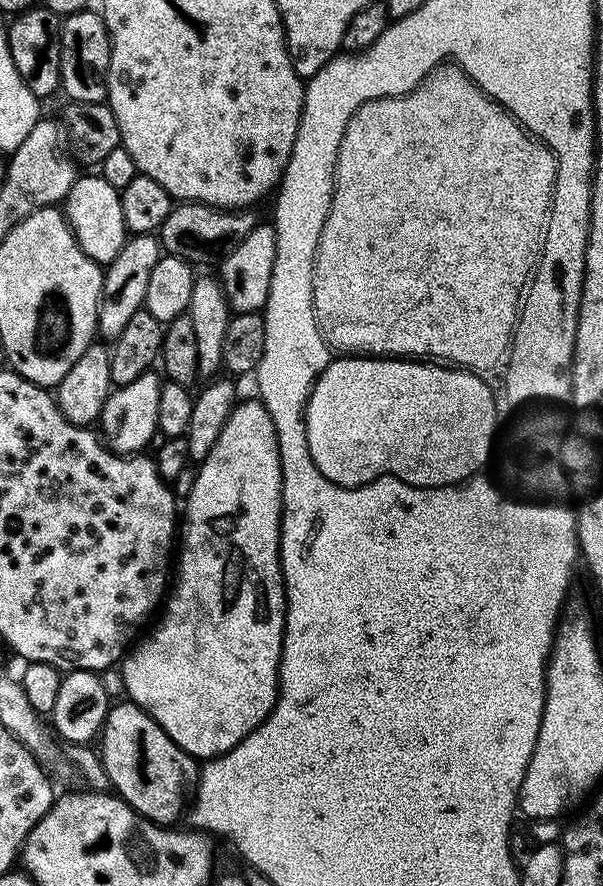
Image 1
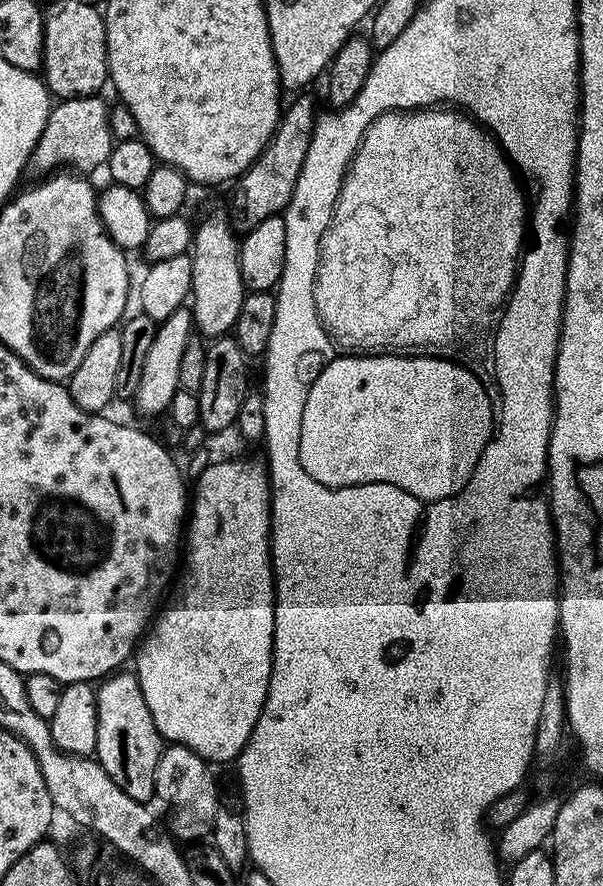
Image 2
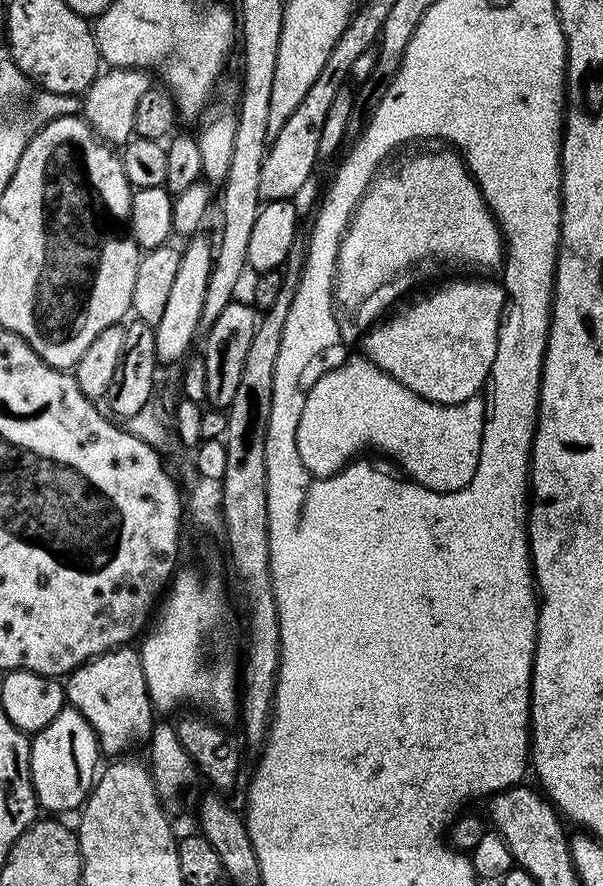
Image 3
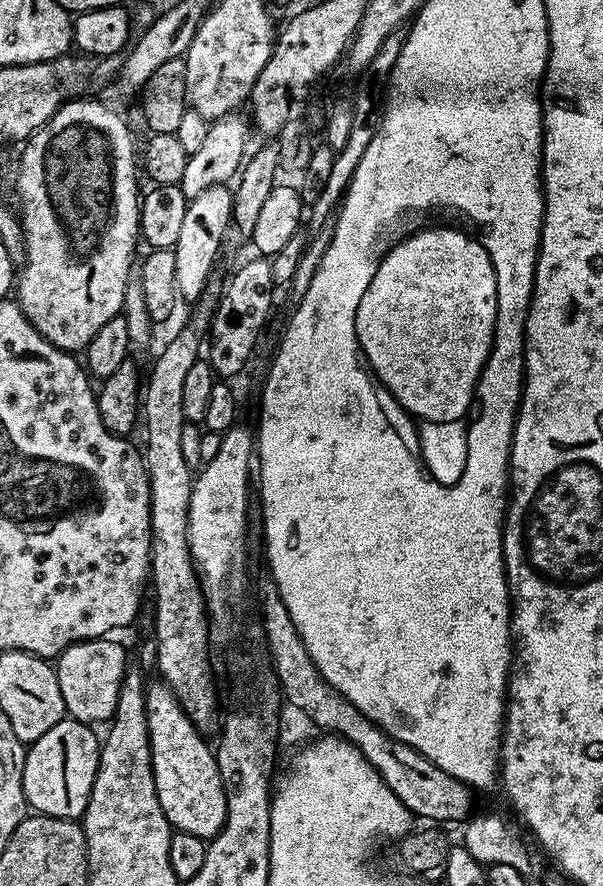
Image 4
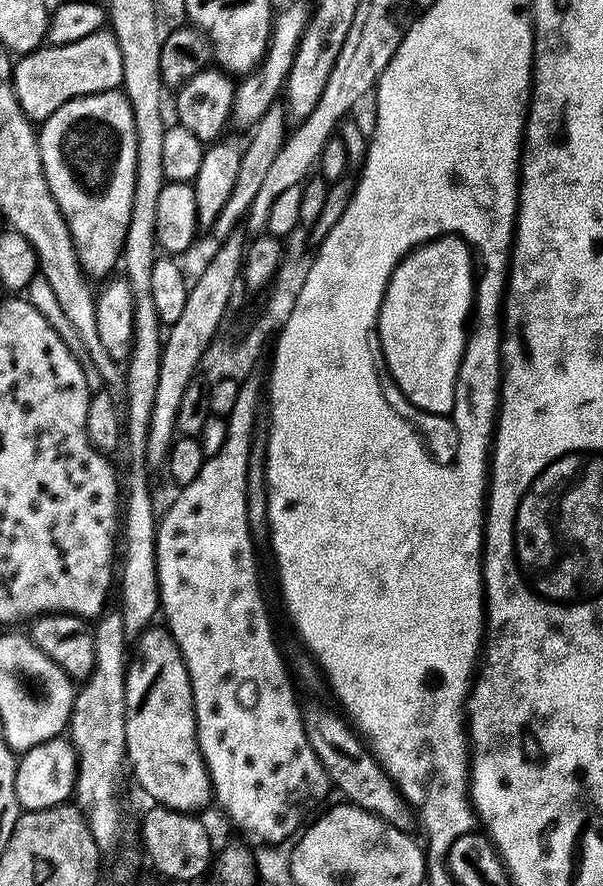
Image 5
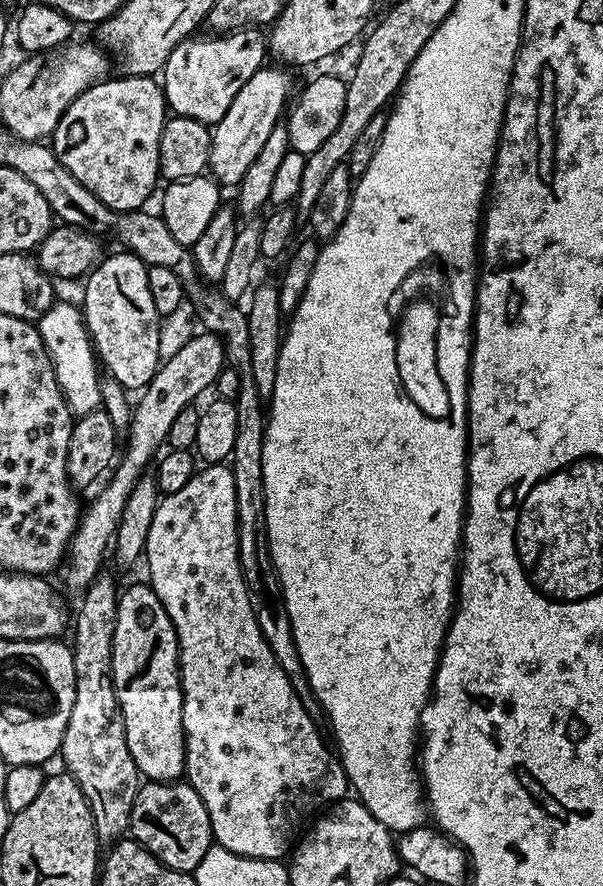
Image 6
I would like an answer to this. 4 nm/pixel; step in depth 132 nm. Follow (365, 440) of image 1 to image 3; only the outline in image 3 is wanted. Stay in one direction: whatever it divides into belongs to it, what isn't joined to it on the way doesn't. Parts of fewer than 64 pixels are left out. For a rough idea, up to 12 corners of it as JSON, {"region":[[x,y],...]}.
{"region":[[364,356],[305,391],[299,452],[332,477],[362,450],[423,488],[472,475],[487,405],[421,398]]}

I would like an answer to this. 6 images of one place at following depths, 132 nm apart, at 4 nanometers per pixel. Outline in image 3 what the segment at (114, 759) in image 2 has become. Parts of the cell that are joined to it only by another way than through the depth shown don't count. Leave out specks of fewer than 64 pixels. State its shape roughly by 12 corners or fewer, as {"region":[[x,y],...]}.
{"region":[[135,647],[66,677],[66,700],[116,758],[154,723]]}

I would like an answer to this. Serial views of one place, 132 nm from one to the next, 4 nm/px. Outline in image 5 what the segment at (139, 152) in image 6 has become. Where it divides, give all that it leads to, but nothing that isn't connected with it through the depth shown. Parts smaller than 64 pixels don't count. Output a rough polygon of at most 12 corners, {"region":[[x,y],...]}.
{"region":[[123,91],[39,125],[42,170],[84,275],[117,267],[134,202]]}

